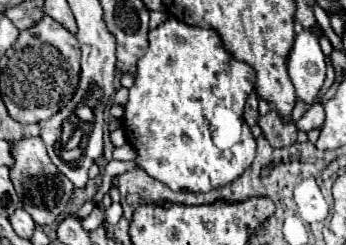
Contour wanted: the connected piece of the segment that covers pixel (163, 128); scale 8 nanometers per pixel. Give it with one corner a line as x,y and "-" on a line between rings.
168,19
164,25
152,29
148,35
148,51
138,61
136,81
122,117
126,137
138,155
136,163
150,177
174,191
212,191
238,179
256,153
256,139
242,119
244,103
254,89
254,81
254,69
226,53
220,37
212,29
190,27
176,19

